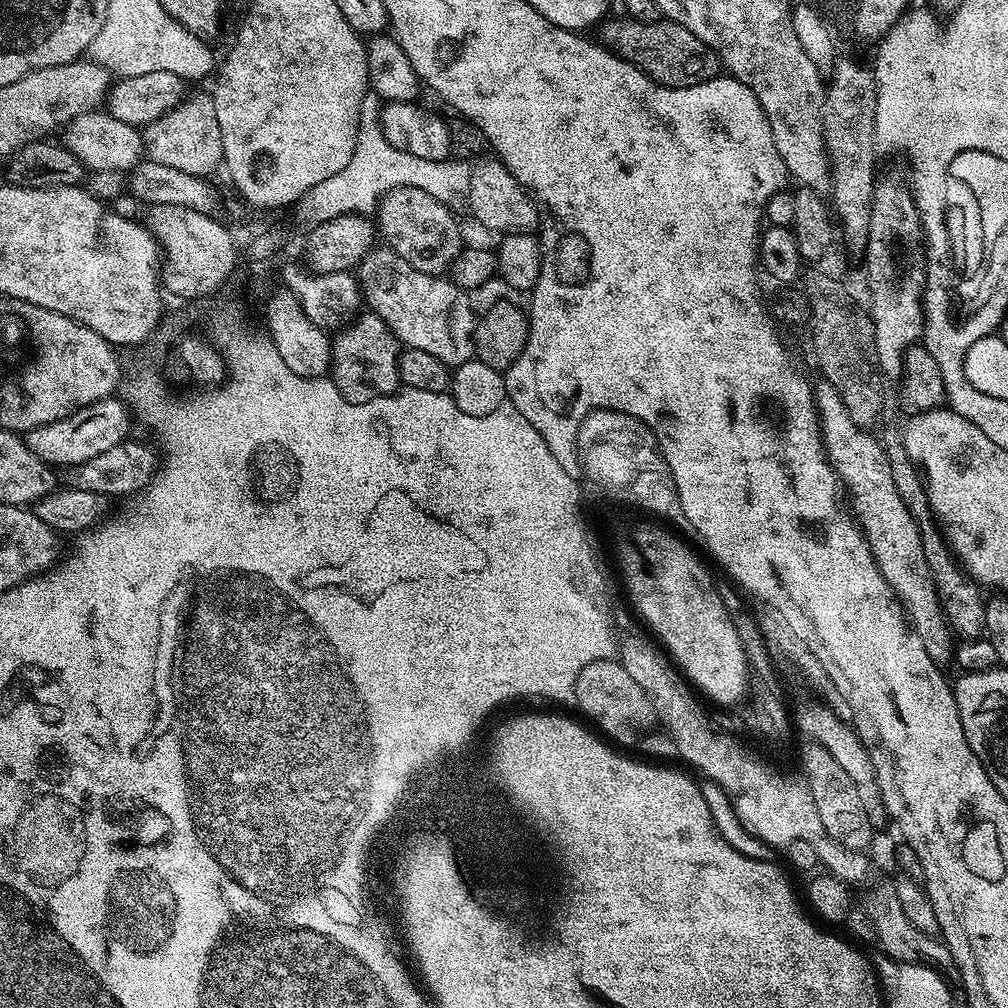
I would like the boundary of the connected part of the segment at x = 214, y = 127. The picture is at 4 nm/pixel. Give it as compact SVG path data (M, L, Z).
M204 94L190 100L143 129L146 156L153 164L172 166L174 170L182 170L185 174L208 178L224 162L222 130L218 128L218 114L214 110L211 95Z

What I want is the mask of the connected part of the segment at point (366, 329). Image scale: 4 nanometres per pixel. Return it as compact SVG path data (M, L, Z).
M371 314L364 315L349 323L343 330L337 331L336 338L334 336L331 341L330 379L336 384L336 389L352 404L370 402L379 396L393 395L401 387L400 341L396 339L390 326L386 326L386 322Z

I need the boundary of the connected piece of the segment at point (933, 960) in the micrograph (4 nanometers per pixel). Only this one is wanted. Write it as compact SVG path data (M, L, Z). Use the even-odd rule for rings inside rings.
M892 882L878 885L869 894L868 901L863 901L862 907L868 912L871 921L874 922L875 943L880 944L879 951L883 955L898 962L924 964L927 968L933 968L938 974L938 978L942 978L946 982L946 986L951 990L953 997L963 997L964 983L960 977L958 966L954 962L954 954L950 954L950 950L945 946L943 940L916 929L914 923L906 918L902 905L898 902L895 886Z

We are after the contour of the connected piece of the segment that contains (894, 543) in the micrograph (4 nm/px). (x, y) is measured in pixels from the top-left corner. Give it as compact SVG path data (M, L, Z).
M827 382L817 383L814 399L816 412L820 416L820 438L824 441L828 462L840 478L850 511L864 531L878 570L895 590L896 599L900 601L909 624L918 638L922 638L922 646L926 646L926 654L937 666L944 666L954 656L954 633L944 616L926 558L922 554L920 526L913 520L910 510L906 510L906 504L898 498L898 490L894 487L889 453L884 453L883 446L868 433L871 431L855 424L850 414L846 414L846 406L842 406L842 398L838 398L838 390L834 390L834 386Z

